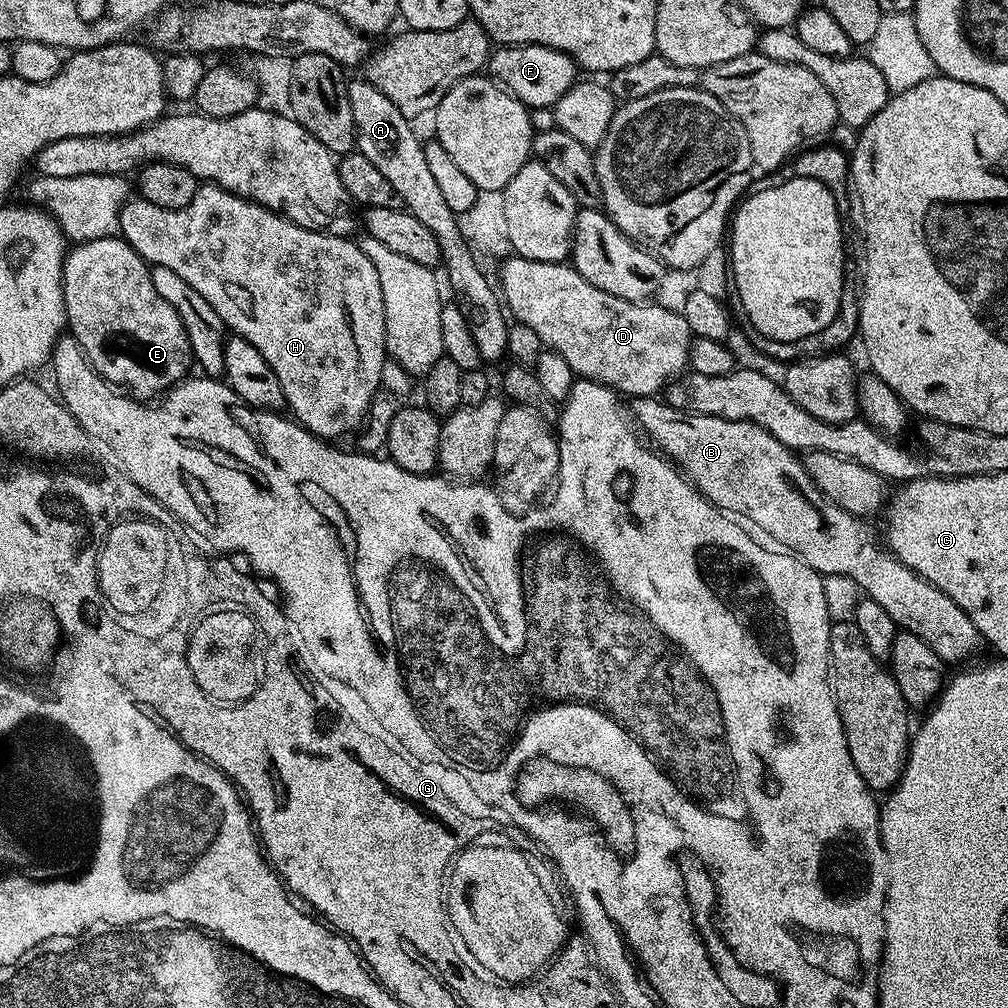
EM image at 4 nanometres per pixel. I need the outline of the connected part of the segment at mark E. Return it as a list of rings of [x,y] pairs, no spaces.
[[[107,236],[101,240],[85,240],[73,248],[76,249],[67,253],[62,266],[67,331],[84,351],[95,372],[109,385],[120,390],[127,389],[133,400],[141,402],[151,401],[151,396],[163,397],[194,368],[190,338],[178,310],[154,288],[152,268],[128,245],[127,240]]]

